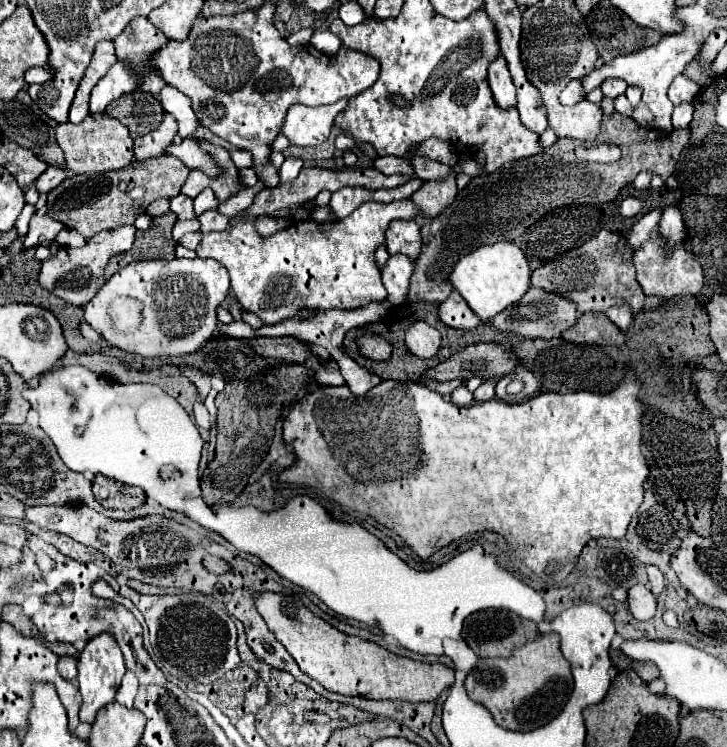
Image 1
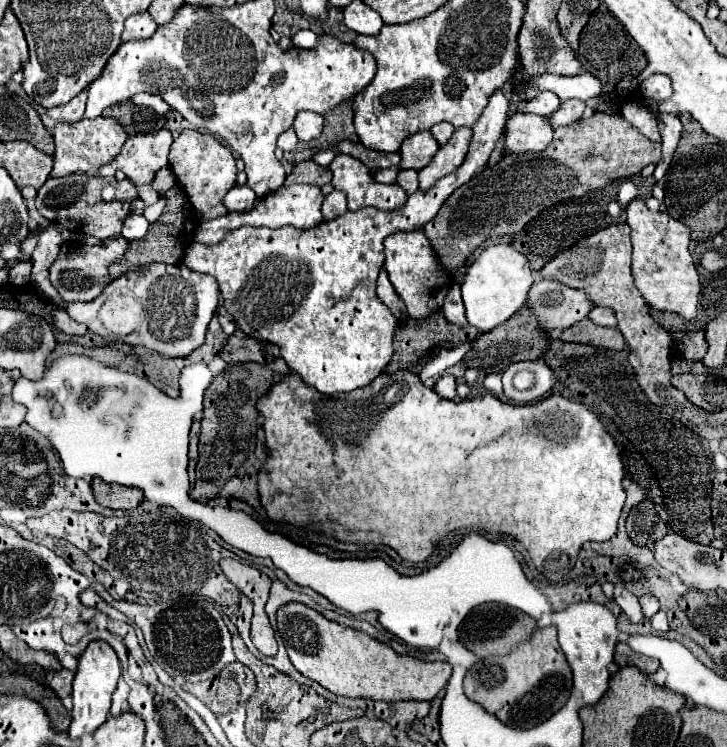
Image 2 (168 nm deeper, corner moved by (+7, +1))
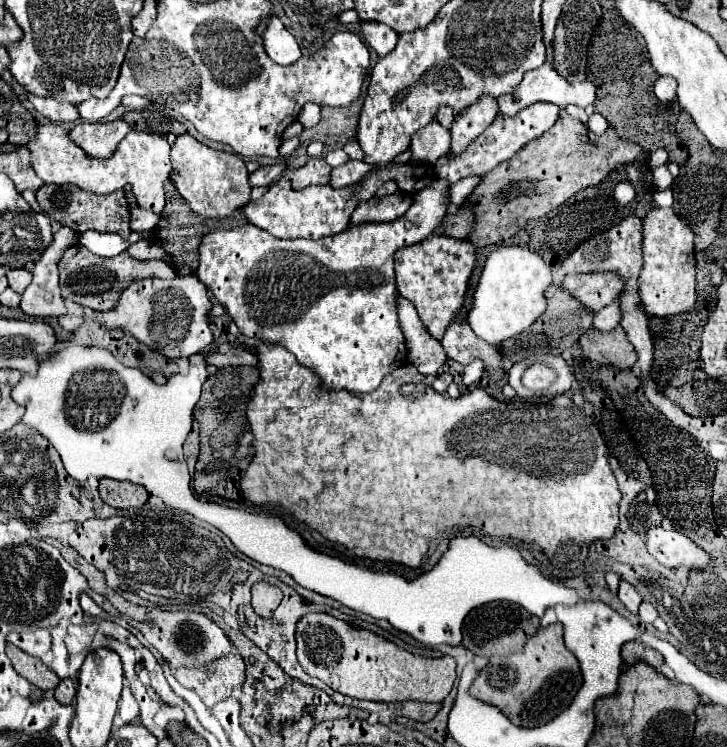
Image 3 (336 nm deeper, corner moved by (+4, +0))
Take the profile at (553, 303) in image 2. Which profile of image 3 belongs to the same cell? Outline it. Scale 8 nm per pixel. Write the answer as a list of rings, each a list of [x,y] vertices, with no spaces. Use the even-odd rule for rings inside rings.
[[[589,273],[567,275],[559,287],[573,295],[587,311],[597,313],[605,305],[613,303],[623,287],[623,281],[615,273]]]

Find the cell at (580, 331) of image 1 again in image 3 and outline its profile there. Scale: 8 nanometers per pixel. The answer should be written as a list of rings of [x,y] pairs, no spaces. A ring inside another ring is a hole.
[[[621,327],[607,331],[607,333],[589,329],[585,335],[579,337],[577,345],[579,345],[583,357],[597,361],[601,365],[607,363],[607,365],[625,369],[625,367],[633,367],[637,361],[633,345],[629,343],[629,339]]]

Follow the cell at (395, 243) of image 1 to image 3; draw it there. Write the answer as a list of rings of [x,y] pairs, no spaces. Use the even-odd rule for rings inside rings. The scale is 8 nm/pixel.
[[[431,233],[425,241],[395,251],[395,281],[401,297],[409,299],[425,329],[441,341],[451,317],[463,309],[469,275],[475,267],[475,247],[447,235]]]

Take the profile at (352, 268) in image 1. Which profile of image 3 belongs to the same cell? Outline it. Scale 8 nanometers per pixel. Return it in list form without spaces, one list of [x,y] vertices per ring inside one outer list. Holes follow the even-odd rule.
[[[435,177],[433,185],[417,191],[417,195],[413,197],[411,207],[407,209],[407,213],[395,221],[385,221],[385,223],[361,223],[361,225],[351,225],[341,233],[329,235],[329,237],[321,237],[315,241],[309,239],[291,239],[291,241],[283,241],[273,237],[271,233],[255,227],[255,225],[239,225],[227,231],[211,231],[209,235],[203,237],[201,245],[199,245],[199,267],[195,271],[195,275],[209,287],[209,291],[213,293],[213,297],[227,309],[227,313],[231,315],[231,319],[235,321],[235,325],[239,327],[239,331],[247,337],[259,339],[259,341],[267,341],[267,343],[277,343],[283,345],[287,351],[291,351],[297,361],[305,367],[309,367],[313,373],[317,373],[319,381],[321,381],[321,389],[323,391],[355,391],[355,393],[369,393],[373,389],[377,389],[381,385],[381,381],[387,377],[387,373],[395,371],[397,367],[407,363],[407,347],[405,347],[405,337],[399,329],[397,323],[397,309],[393,305],[393,297],[397,295],[397,287],[395,287],[395,273],[393,273],[393,253],[399,247],[405,245],[413,245],[423,241],[427,235],[431,235],[435,231],[437,225],[441,225],[443,217],[447,215],[447,207],[449,207],[449,181],[443,177]]]

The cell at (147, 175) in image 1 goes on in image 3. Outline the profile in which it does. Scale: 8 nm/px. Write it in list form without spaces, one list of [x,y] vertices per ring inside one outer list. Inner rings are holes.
[[[43,185],[37,191],[37,201],[39,207],[45,215],[49,215],[51,219],[59,221],[61,225],[73,229],[75,233],[83,233],[87,229],[95,229],[99,233],[117,233],[123,239],[129,237],[131,229],[129,229],[129,205],[125,199],[123,189],[117,189],[115,193],[109,195],[97,195],[97,193],[89,193],[83,191],[77,185]]]

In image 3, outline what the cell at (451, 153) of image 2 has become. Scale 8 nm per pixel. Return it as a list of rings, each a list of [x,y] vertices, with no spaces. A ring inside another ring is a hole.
[[[481,97],[481,101],[465,109],[465,113],[457,113],[451,129],[451,153],[463,153],[465,145],[475,141],[493,123],[497,113],[497,101],[491,97]]]

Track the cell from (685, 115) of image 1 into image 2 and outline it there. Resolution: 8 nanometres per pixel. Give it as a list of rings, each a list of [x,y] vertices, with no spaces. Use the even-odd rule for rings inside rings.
[[[660,114],[658,116],[658,126],[660,126],[660,134],[662,134],[662,160],[660,160],[660,164],[656,164],[654,178],[662,180],[670,162],[672,162],[672,154],[678,146],[682,124],[680,124],[678,116],[674,116],[674,114]]]

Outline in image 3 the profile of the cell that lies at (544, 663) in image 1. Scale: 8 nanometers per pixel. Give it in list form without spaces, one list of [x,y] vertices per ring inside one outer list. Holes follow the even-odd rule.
[[[563,625],[539,629],[519,653],[491,657],[469,687],[469,695],[497,707],[513,725],[539,727],[565,711],[581,687],[581,671],[575,655],[563,643]]]

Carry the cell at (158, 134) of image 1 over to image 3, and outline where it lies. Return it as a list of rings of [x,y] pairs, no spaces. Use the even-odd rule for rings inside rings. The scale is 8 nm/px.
[[[51,123],[51,125],[39,125],[35,139],[27,147],[31,151],[33,169],[45,183],[55,183],[55,185],[75,183],[81,189],[93,191],[99,195],[113,193],[115,189],[121,189],[125,183],[131,183],[139,207],[149,209],[153,213],[163,211],[163,205],[165,205],[163,183],[165,179],[169,179],[169,173],[171,173],[171,161],[169,161],[171,145],[163,135],[131,131],[119,143],[113,157],[97,161],[97,159],[85,157],[85,153],[81,153],[81,149],[73,145],[73,141],[69,141],[69,131],[65,127]]]

